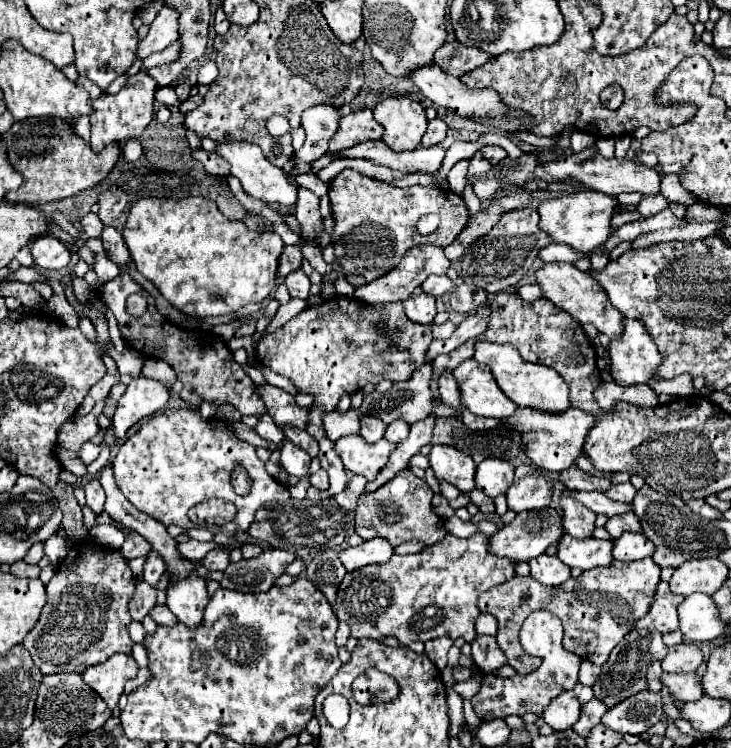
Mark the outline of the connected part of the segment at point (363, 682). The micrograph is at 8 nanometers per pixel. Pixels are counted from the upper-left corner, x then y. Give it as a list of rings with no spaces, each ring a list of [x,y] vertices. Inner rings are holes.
[[[368,670],[362,676],[358,676],[352,684],[352,690],[354,690],[354,700],[362,706],[390,702],[400,692],[396,680],[380,670]]]

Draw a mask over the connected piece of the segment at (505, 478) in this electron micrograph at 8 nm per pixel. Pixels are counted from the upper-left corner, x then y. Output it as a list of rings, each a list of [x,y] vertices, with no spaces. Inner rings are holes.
[[[484,460],[476,470],[476,486],[486,492],[490,498],[506,494],[514,480],[514,466],[504,460]]]

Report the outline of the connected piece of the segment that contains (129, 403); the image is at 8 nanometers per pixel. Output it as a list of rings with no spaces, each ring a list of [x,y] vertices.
[[[140,376],[138,380],[132,380],[128,384],[128,390],[118,402],[116,414],[112,418],[114,422],[114,438],[120,440],[126,436],[126,432],[144,416],[150,416],[158,410],[162,410],[168,402],[170,394],[160,384],[146,376]]]

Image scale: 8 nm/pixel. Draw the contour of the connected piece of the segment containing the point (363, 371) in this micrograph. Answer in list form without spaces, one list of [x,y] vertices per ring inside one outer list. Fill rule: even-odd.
[[[332,296],[324,300],[320,306],[310,306],[290,318],[284,326],[274,330],[272,334],[262,336],[256,346],[256,358],[262,366],[268,366],[272,372],[282,374],[294,382],[298,392],[314,394],[314,406],[310,410],[310,428],[308,434],[314,436],[320,444],[318,460],[322,470],[330,476],[328,494],[336,496],[346,488],[346,472],[338,454],[334,450],[334,442],[330,442],[322,428],[322,412],[332,412],[346,392],[358,392],[366,384],[378,384],[382,380],[402,382],[412,376],[416,368],[424,364],[426,346],[432,342],[432,326],[410,324],[406,320],[402,304],[366,304],[348,296]],[[384,322],[388,326],[390,336],[396,340],[396,348],[376,334],[374,326]]]

